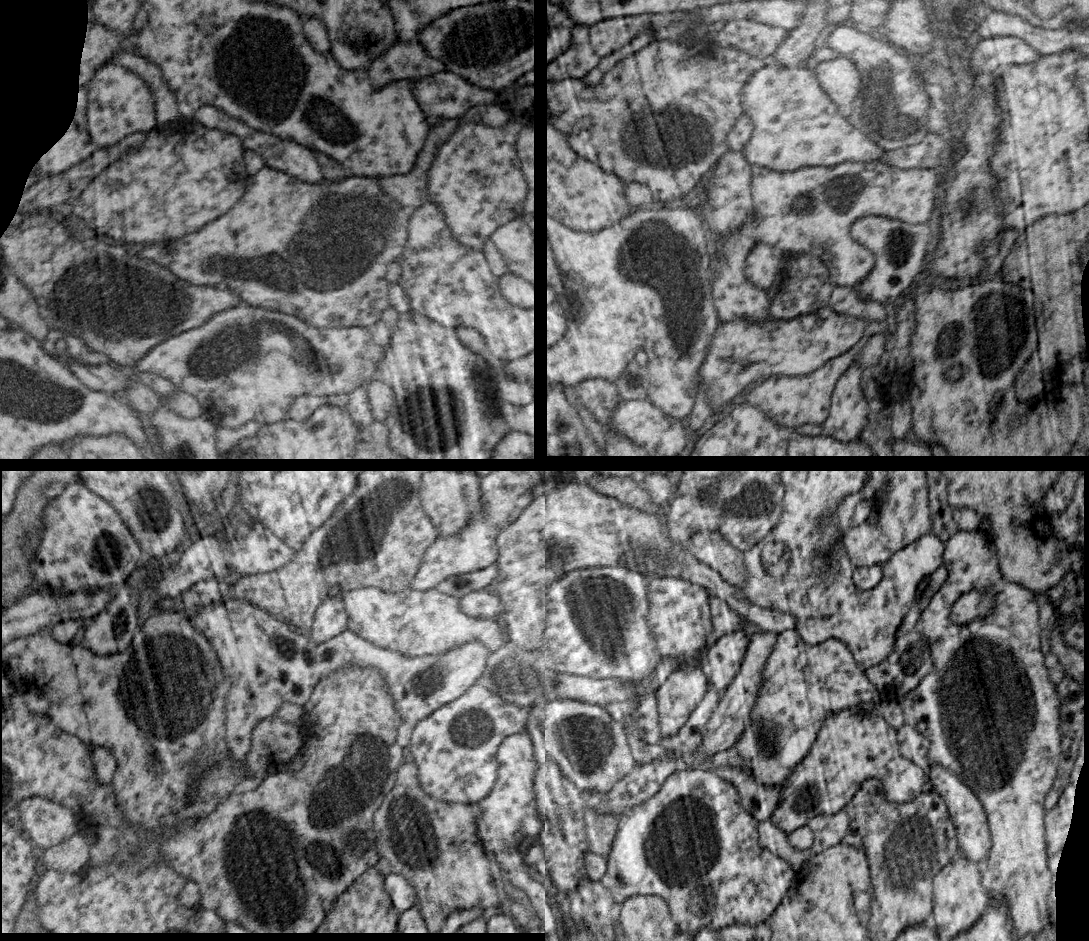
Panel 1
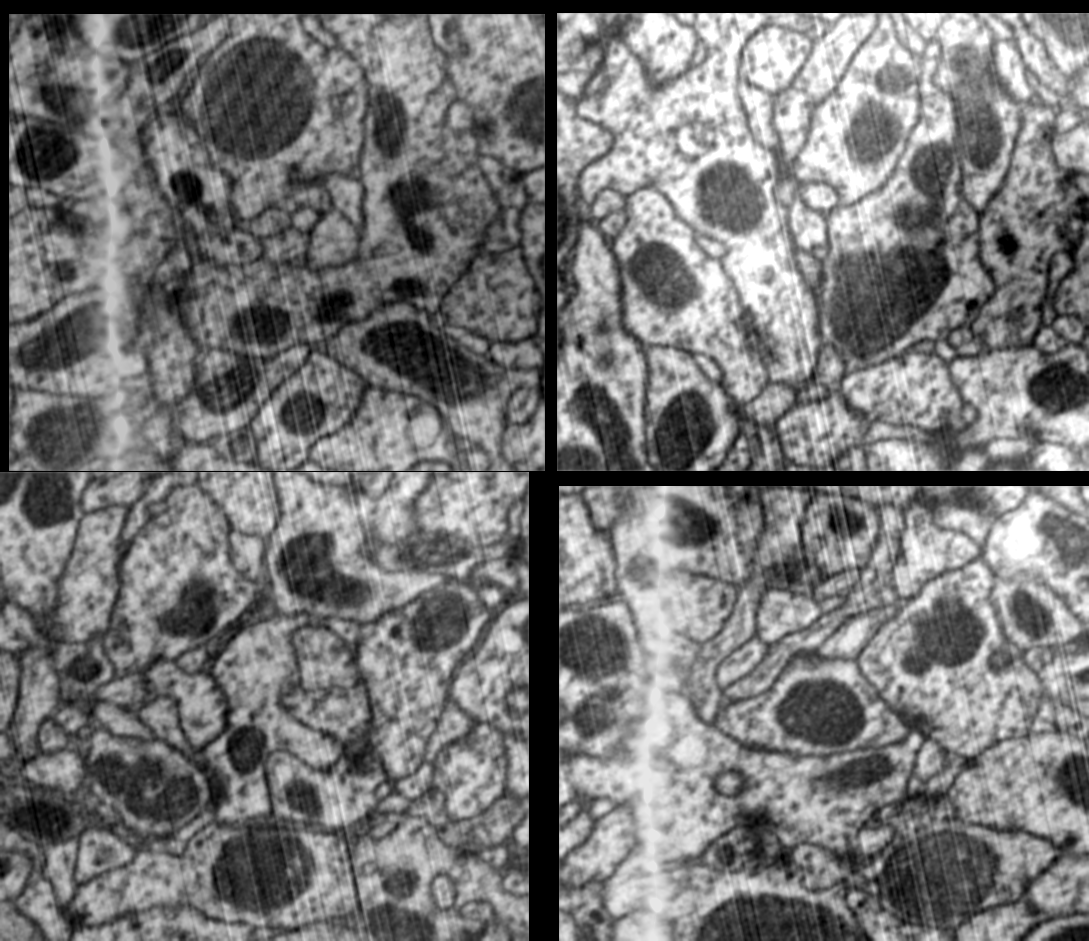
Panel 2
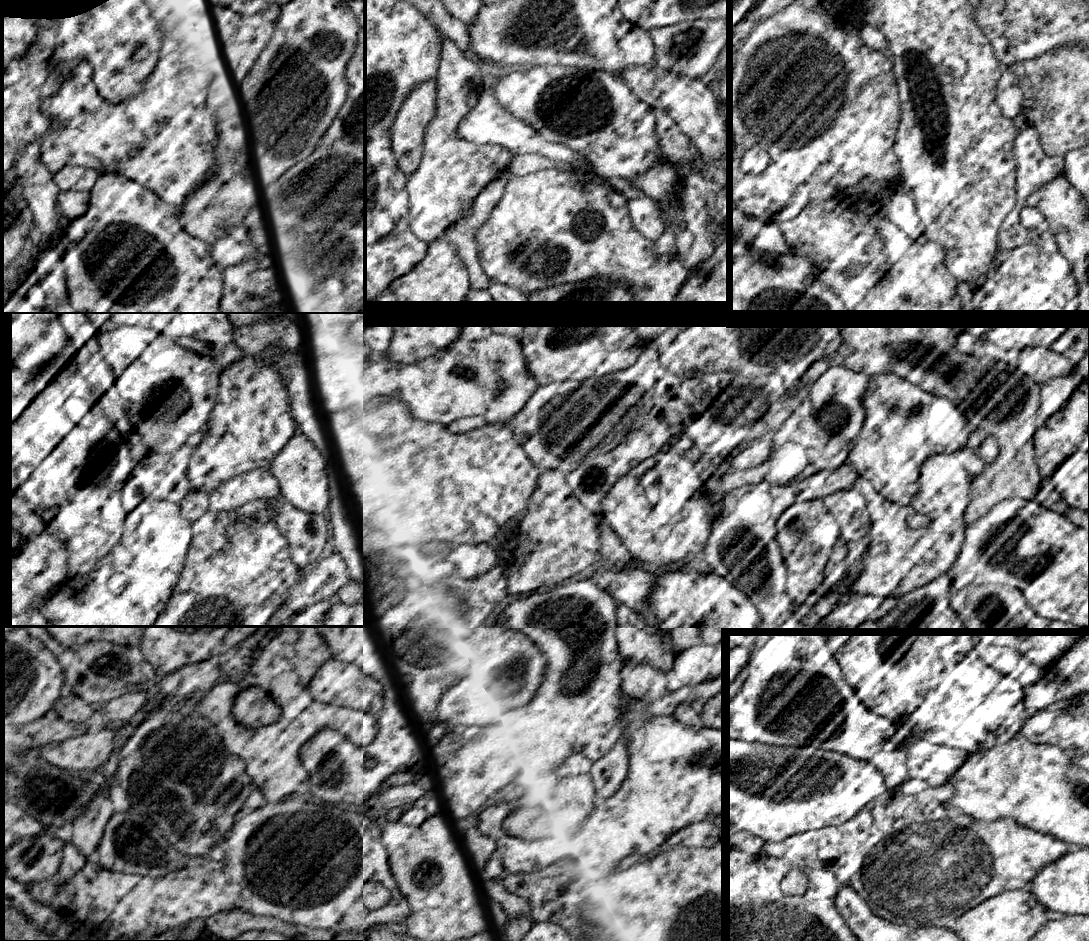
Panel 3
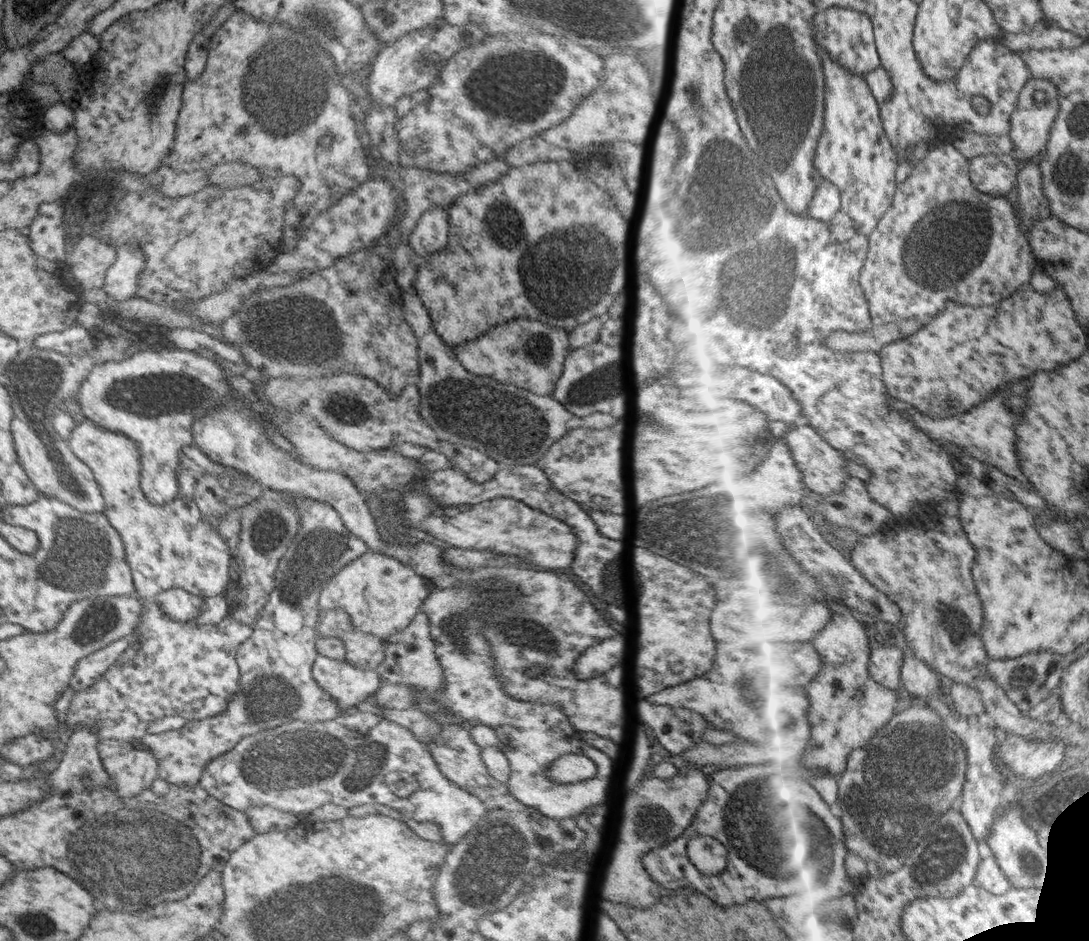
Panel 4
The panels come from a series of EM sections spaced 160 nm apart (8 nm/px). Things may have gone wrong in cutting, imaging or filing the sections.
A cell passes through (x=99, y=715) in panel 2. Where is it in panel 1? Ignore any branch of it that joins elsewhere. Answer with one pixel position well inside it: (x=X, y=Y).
(x=838, y=76)

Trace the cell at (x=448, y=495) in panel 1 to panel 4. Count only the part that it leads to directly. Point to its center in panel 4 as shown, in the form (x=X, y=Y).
(x=517, y=428)

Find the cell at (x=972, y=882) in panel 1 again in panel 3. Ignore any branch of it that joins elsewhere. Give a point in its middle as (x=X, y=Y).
(x=994, y=929)

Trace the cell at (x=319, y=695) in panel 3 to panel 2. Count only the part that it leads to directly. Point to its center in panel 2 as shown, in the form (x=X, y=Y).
(x=344, y=713)

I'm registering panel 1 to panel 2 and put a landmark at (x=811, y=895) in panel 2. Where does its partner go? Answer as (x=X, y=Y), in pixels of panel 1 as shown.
(x=934, y=743)

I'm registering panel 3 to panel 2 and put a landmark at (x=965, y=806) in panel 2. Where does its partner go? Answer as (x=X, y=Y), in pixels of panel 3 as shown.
(x=945, y=803)

